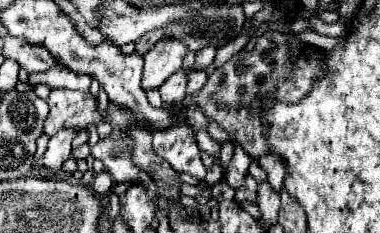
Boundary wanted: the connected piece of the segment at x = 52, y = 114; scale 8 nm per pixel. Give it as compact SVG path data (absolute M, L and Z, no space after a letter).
M51 89L47 99L49 117L43 123L45 135L55 135L59 129L75 129L81 131L87 125L101 123L101 115L95 109L93 95L69 89Z

